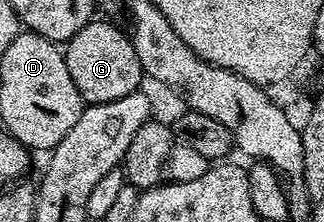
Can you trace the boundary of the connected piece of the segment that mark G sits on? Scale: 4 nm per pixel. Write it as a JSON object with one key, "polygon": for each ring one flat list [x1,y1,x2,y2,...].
{"polygon":[[92,19,72,39,65,42,64,52,68,63,68,75,72,75,72,83,76,83,76,91,80,91,86,105,112,103,116,99,124,99,124,95,139,92,144,74,140,67,140,59,136,59,136,47,131,43,125,28,117,29,113,20]]}

